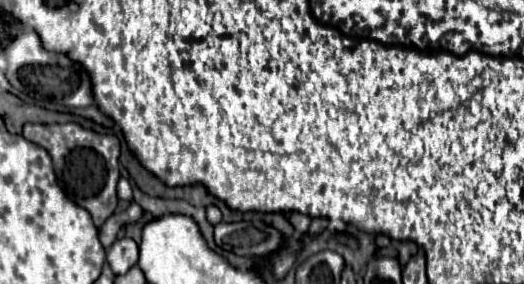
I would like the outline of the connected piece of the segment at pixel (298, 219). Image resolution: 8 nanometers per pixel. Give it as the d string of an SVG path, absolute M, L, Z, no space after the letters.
M293 212L293 214L289 214L289 222L293 224L293 228L295 228L299 234L303 234L303 232L307 232L311 218L309 218L309 216L303 216L303 214Z

